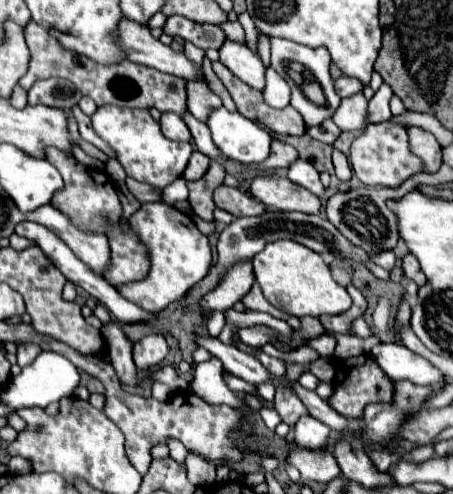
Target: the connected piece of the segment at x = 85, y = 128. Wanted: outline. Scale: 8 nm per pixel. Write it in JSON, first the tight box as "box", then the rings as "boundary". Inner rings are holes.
{"box":[72,105,116,158],"boundary":[[[77,105],[72,107],[72,113],[77,120],[81,137],[100,149],[108,157],[116,158],[113,149],[95,133],[92,128],[91,118],[84,114]]]}

